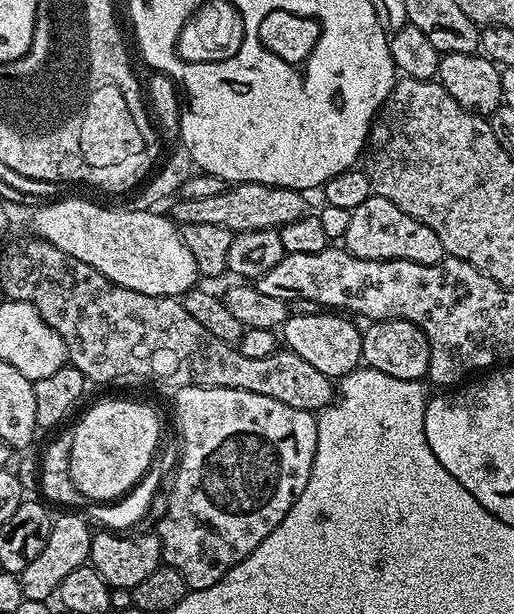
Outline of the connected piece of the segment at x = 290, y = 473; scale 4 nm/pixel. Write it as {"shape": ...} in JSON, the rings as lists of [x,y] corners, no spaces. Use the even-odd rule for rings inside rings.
{"shape":[[[179,387],[172,392],[173,415],[181,434],[179,454],[172,472],[169,508],[158,521],[155,533],[161,538],[164,566],[173,567],[190,591],[215,585],[231,568],[252,553],[295,505],[299,493],[311,477],[317,444],[317,415],[312,411],[291,409],[275,397],[263,397],[243,389],[218,387]]]}

